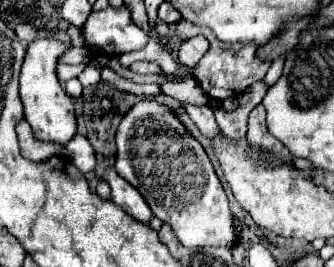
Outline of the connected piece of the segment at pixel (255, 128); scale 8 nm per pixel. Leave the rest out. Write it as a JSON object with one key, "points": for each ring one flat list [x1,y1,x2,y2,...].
{"points":[[257,105,251,115,249,115,249,131,247,131,247,141,257,147,265,147,269,153,281,157,285,163,289,161,291,153,277,141,273,135,269,135,267,125,265,125,265,109,263,105]]}

